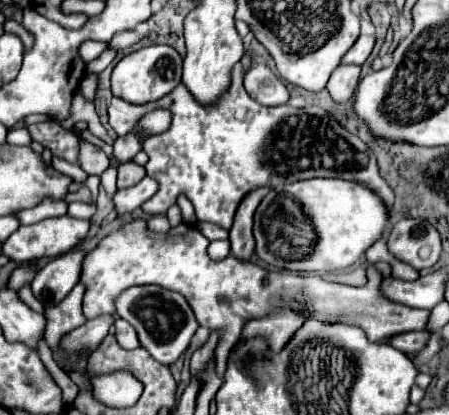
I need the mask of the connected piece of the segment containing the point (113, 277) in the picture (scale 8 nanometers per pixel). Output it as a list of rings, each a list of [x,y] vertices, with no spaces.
[[[142,218],[126,222],[118,230],[104,236],[98,246],[84,258],[80,282],[86,286],[82,304],[86,320],[98,318],[102,314],[114,314],[114,298],[124,288],[136,284],[158,284],[162,288],[172,288],[188,296],[188,302],[192,304],[200,326],[212,330],[224,324],[224,328],[228,328],[228,332],[224,332],[224,344],[220,344],[220,352],[216,352],[216,360],[220,360],[222,380],[224,368],[228,364],[228,354],[240,340],[244,326],[250,320],[268,316],[276,308],[296,310],[304,318],[360,326],[372,342],[380,342],[388,336],[394,336],[396,332],[426,330],[428,310],[416,310],[388,300],[380,290],[382,274],[376,270],[376,266],[368,270],[368,284],[354,288],[338,282],[328,282],[320,276],[304,278],[298,274],[268,272],[252,262],[232,260],[232,256],[214,262],[206,252],[208,244],[210,240],[196,226],[190,224],[180,224],[166,234],[158,234],[152,232]]]

